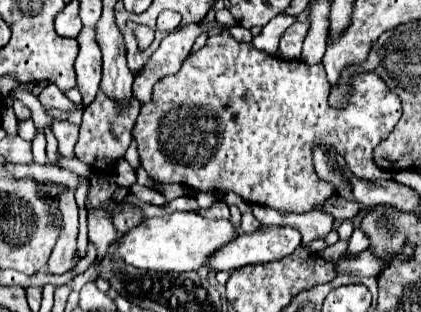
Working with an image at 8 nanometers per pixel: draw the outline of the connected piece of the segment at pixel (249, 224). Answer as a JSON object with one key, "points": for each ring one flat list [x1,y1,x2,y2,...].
{"points":[[238,196,236,206,238,206,238,208,240,208,240,212,242,212,242,224,240,224,240,226,242,226,242,232,254,232,254,230,260,226,260,222,254,218,250,204,248,204,248,202,244,202,244,200]]}

